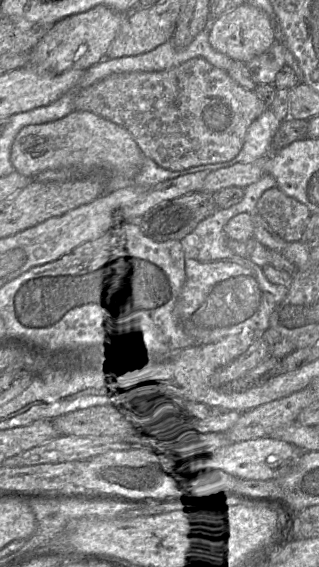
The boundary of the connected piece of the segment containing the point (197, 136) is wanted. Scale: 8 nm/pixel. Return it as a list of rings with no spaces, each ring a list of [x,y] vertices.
[[[195,57],[164,71],[113,74],[81,89],[74,99],[74,108],[77,111],[92,112],[125,128],[144,156],[165,169],[180,171],[235,158],[243,147],[249,126],[268,105],[253,90],[236,83],[225,70]]]

